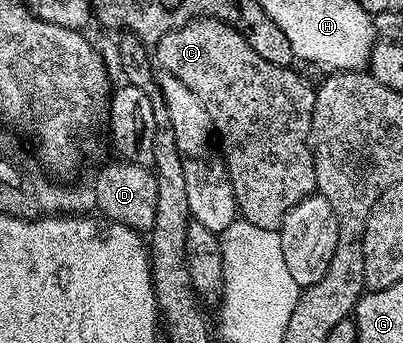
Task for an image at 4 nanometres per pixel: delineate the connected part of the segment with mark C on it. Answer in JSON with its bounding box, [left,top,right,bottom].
[154,16,316,229]

